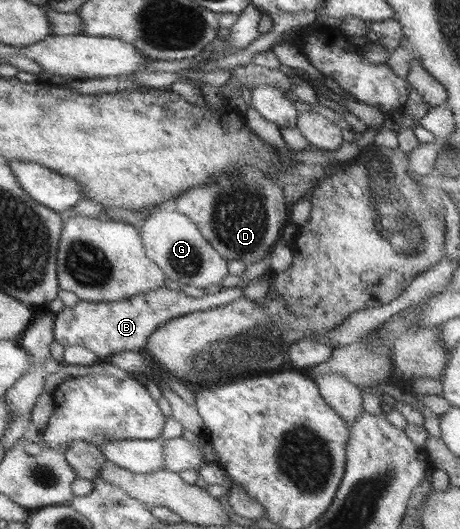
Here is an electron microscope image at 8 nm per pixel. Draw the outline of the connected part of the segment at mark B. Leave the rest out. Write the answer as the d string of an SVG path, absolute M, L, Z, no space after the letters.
M240 284L238 287L225 288L214 295L206 294L203 298L191 298L181 291L171 291L171 289L163 286L163 288L159 288L159 290L117 302L107 303L80 300L77 303L77 306L73 308L65 306L63 311L55 314L55 321L53 321L53 337L57 343L61 343L64 347L69 347L71 345L84 347L85 349L92 351L99 357L100 361L102 361L105 357L111 359L113 356L119 355L124 351L135 351L142 348L144 343L151 337L152 332L155 331L159 325L165 323L165 321L169 321L169 319L197 311L207 311L210 308L215 308L243 297L243 284Z

